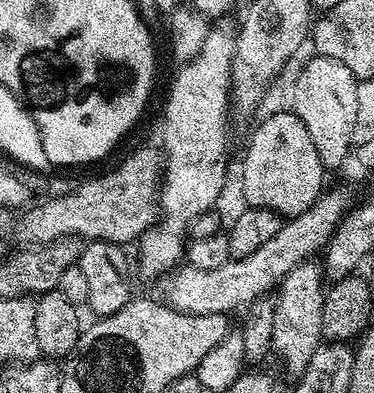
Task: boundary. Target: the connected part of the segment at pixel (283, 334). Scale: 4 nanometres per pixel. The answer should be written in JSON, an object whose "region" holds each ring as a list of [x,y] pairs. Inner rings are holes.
{"region":[[[309,260],[286,272],[286,276],[278,287],[276,308],[274,310],[274,336],[272,337],[272,354],[280,357],[280,362],[298,376],[310,364],[310,356],[314,356],[317,346],[321,345],[322,310],[326,291],[326,275],[319,261]]]}

